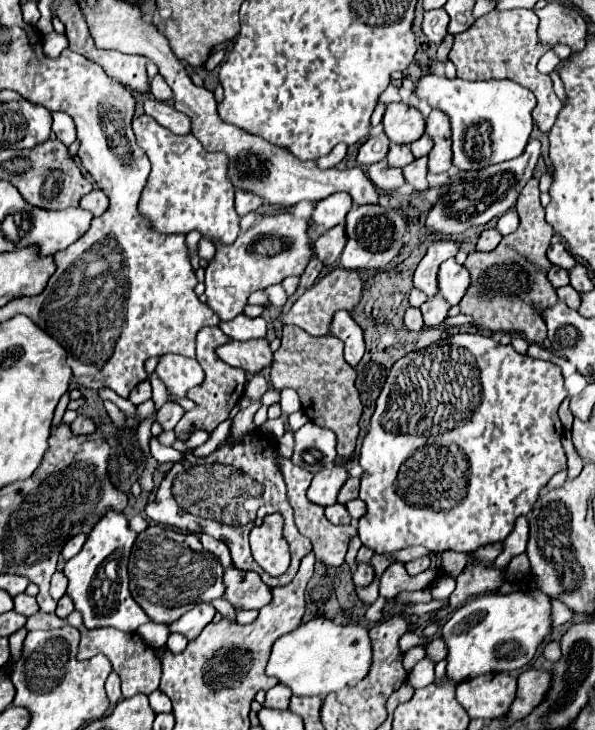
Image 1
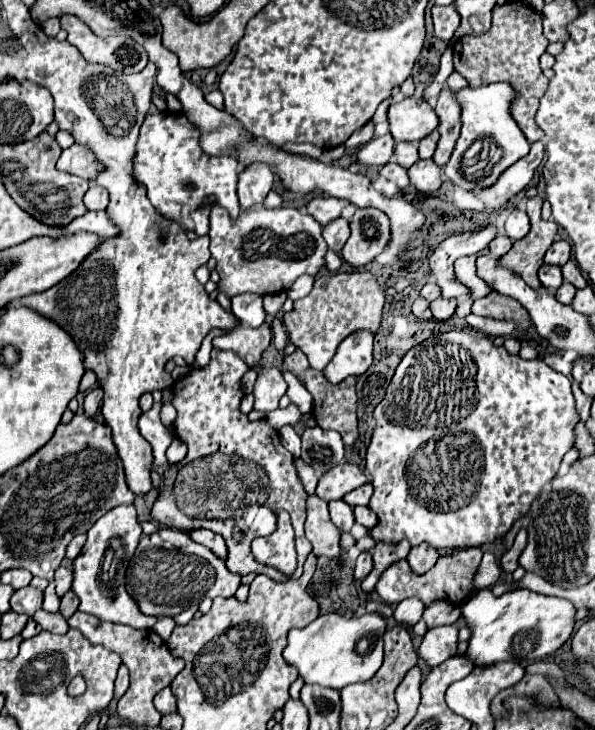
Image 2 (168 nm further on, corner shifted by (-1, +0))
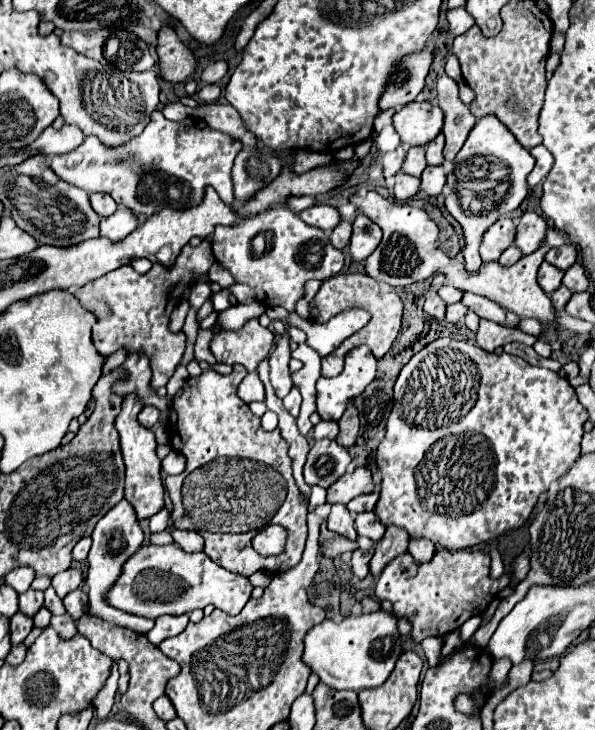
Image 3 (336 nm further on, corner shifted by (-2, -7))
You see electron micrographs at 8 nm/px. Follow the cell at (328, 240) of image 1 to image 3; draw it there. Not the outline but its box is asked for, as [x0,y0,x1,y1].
[330,222,352,250]

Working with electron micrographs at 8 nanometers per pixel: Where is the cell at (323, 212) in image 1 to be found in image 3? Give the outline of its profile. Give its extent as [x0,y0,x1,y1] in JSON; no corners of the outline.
[300,204,340,232]

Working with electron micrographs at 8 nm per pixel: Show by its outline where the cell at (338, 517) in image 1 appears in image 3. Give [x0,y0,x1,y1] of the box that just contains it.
[328,504,356,540]

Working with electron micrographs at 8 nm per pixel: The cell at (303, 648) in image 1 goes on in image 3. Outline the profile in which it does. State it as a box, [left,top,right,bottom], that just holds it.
[304,610,402,690]

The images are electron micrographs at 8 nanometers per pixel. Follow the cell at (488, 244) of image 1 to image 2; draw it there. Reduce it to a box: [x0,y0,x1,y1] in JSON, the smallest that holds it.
[489,235,513,257]

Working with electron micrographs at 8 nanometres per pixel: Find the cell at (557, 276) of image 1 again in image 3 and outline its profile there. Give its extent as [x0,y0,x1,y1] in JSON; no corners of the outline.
[538,262,564,296]

